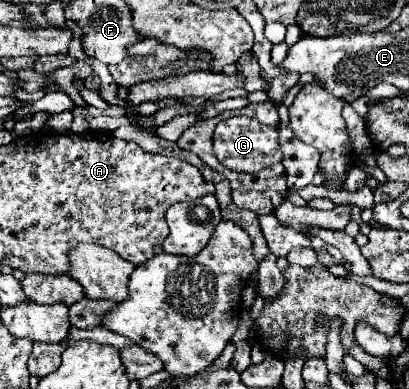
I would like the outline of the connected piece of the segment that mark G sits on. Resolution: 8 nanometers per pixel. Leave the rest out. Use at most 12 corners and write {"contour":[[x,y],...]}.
{"contour":[[251,117],[215,127],[227,169],[257,173],[283,158],[277,129]]}

